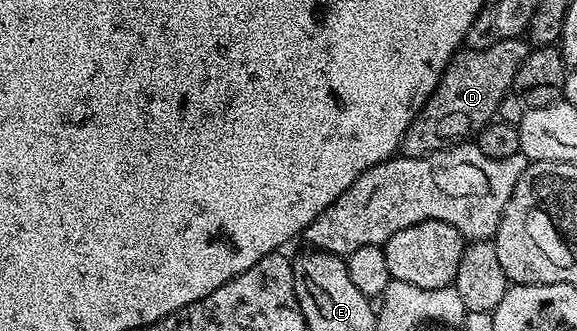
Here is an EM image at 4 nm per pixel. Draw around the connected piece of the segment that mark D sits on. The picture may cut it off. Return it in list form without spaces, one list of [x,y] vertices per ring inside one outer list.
[[[522,37],[496,41],[496,45],[488,49],[459,49],[450,58],[436,89],[418,110],[412,125],[408,125],[402,138],[401,154],[405,158],[415,159],[473,140],[497,116],[500,101],[511,94],[516,69],[524,65],[524,57],[528,57],[531,50],[531,44]]]

